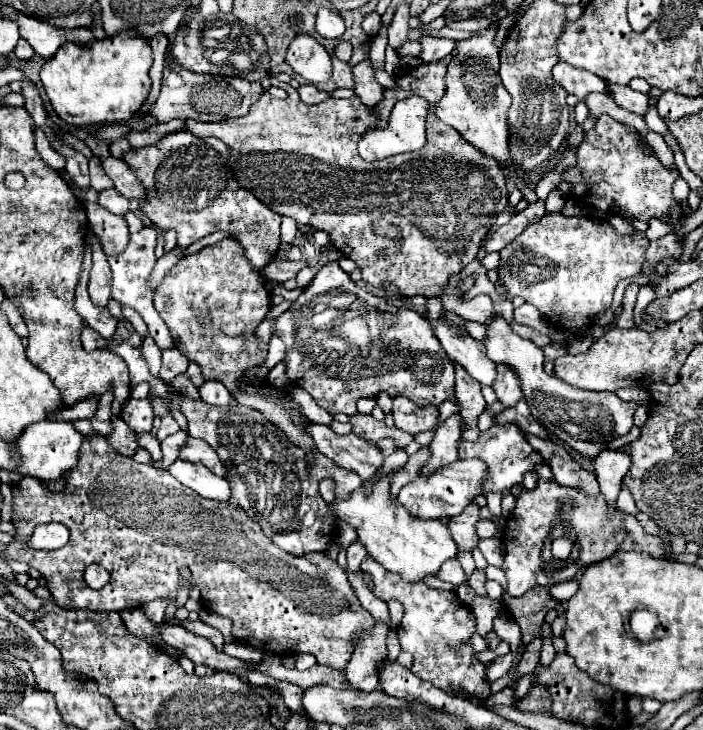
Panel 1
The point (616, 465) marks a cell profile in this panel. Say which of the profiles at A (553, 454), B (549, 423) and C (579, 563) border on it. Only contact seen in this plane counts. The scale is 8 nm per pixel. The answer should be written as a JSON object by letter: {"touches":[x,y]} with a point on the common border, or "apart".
{"A":{"touches":[597,480]},"B":{"touches":[599,454]},"C":{"touches":[606,502]}}

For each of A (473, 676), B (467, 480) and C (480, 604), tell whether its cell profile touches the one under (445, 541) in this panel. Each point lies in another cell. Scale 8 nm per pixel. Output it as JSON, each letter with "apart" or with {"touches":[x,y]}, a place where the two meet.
{"A":{"touches":[392,571]},"B":{"touches":[416,515]},"C":"apart"}

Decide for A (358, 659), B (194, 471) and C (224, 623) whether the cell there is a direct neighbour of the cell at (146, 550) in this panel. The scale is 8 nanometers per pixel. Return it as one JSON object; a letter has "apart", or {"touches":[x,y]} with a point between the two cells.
{"A":{"touches":[358,644]},"B":{"touches":[195,491]},"C":{"touches":[222,616]}}

